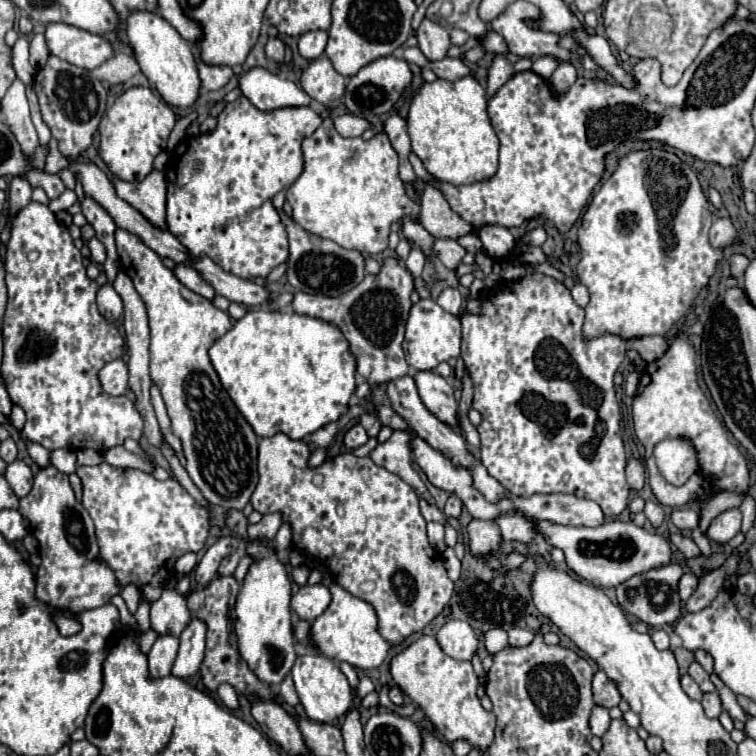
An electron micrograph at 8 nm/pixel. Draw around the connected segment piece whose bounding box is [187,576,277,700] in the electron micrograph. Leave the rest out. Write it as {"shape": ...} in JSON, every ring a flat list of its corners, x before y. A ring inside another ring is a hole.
{"shape":[[217,576,205,588,193,590,193,594,189,594,189,598,187,598,191,616,199,618,207,624,207,634,205,634,207,646,205,646,205,658,201,662,203,684,209,692,215,692,219,684,227,682,235,688,237,694,241,694,245,698,257,694,261,700,277,700,275,692,247,668,247,664,243,662,243,658,239,654,237,634,235,634,235,618,233,618,233,608,235,608,239,588,241,588,241,584,235,580,235,576]]}

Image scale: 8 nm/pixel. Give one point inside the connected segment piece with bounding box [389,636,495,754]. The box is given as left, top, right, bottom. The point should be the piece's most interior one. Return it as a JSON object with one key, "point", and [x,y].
{"point":[445,689]}

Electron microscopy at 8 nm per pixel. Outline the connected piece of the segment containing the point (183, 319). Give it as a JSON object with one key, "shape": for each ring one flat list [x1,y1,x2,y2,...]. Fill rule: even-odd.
{"shape":[[117,228,115,246,119,268,133,280,135,290,147,306,151,328,151,380,159,386,171,428,183,444,185,468,211,504,227,510,243,510,259,480,257,434,221,386,207,354,209,346,231,328,231,318,227,312,215,308,211,300,183,286,175,272,163,264,163,258,135,234]]}

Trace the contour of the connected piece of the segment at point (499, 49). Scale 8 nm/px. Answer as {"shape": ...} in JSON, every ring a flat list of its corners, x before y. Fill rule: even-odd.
{"shape":[[493,30,488,31,487,36,481,40,480,44,489,53,500,54,508,52,508,46,503,37]]}

